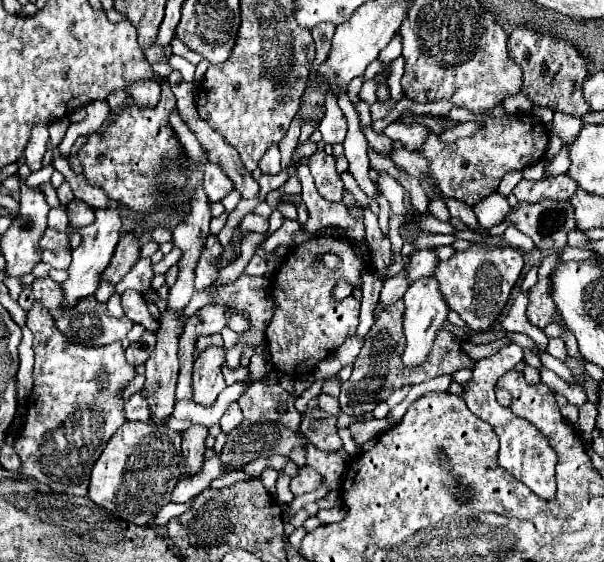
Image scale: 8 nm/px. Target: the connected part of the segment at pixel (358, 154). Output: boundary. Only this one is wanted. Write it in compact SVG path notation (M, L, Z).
M346 90L340 92L337 103L343 111L348 124L348 134L346 134L344 142L342 142L344 156L346 156L348 164L350 164L348 170L356 178L362 192L366 192L372 198L378 198L374 182L368 178L368 156L366 156L368 142L366 142L364 134L360 132L359 116L352 106Z

